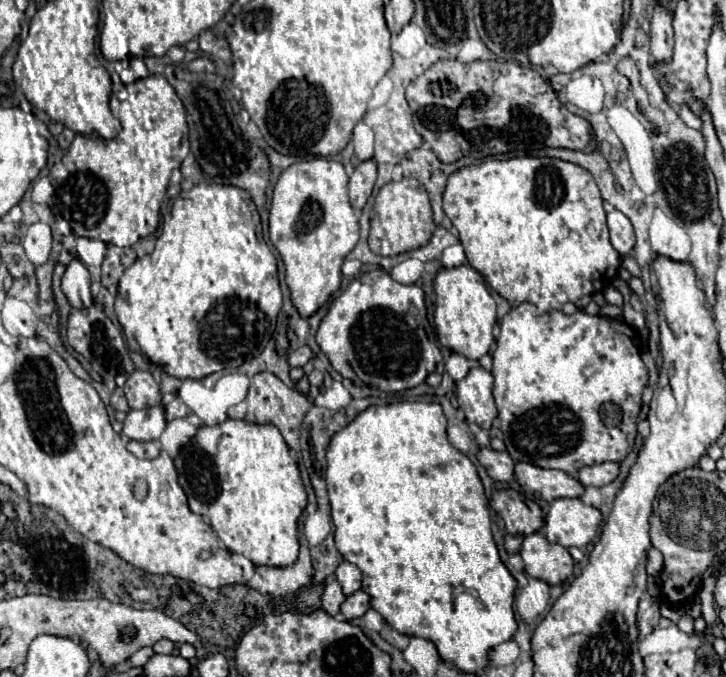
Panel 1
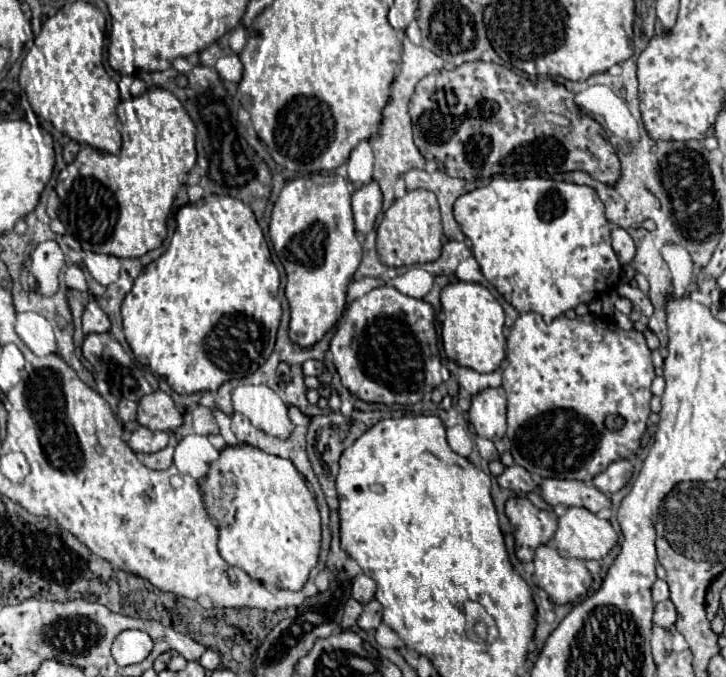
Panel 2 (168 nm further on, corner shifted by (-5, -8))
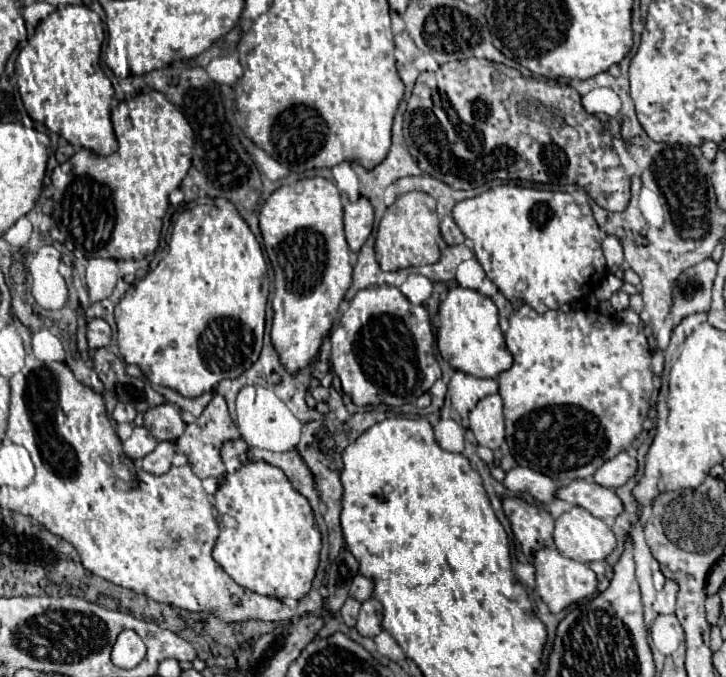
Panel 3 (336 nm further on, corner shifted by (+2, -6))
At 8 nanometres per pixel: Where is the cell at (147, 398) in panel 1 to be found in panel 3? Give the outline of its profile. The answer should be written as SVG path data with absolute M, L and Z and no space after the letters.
M172 404L156 406L144 414L144 426L158 442L176 442L184 434L184 420Z

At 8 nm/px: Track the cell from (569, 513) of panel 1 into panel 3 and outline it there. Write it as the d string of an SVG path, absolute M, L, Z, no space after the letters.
M574 506L556 520L554 544L566 558L586 564L606 560L606 556L616 548L616 538L604 520Z

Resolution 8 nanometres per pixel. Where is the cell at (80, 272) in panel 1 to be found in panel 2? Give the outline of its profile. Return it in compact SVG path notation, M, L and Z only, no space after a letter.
M89 296L89 302L85 304L85 310L83 310L83 332L85 334L89 334L89 332L107 332L109 326L111 326L109 318L99 308L95 296Z

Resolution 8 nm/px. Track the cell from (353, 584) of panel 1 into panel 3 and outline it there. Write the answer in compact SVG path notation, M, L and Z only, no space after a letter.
M358 574L350 586L350 596L358 602L366 602L372 596L372 582L366 576Z

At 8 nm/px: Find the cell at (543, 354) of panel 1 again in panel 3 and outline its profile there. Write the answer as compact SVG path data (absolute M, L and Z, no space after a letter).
M522 304L512 316L510 316L510 328L506 332L506 344L508 350L514 356L514 366L498 376L500 384L500 396L504 400L504 416L506 416L506 442L510 446L510 452L514 460L520 466L532 468L540 474L546 474L554 480L562 480L564 484L570 480L580 480L586 476L592 476L604 462L612 460L616 454L628 450L628 446L634 442L634 438L642 432L642 422L646 420L648 406L650 406L650 396L652 396L652 352L648 346L646 336L638 330L638 326L624 324L618 318L604 316L598 310L548 310L546 314L538 314L534 308L528 304Z

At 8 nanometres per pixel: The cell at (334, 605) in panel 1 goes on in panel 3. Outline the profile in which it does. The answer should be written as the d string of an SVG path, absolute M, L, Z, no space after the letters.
M348 598L348 600L344 602L344 606L342 606L342 618L344 618L346 626L354 628L356 618L358 618L358 612L360 612L360 606L362 606L362 604L360 604L358 600L354 600L354 598Z

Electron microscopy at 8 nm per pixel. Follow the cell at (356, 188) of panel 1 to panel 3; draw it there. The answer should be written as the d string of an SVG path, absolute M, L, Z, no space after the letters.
M366 198L358 202L348 202L344 206L344 236L350 252L358 252L368 240L374 224L374 210Z

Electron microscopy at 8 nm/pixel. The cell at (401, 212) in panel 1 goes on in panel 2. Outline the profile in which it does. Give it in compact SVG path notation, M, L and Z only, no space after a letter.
M409 190L403 198L397 198L391 208L385 212L381 224L377 226L377 254L385 266L411 266L411 264L425 264L437 260L441 254L441 216L439 204L433 192L429 190Z

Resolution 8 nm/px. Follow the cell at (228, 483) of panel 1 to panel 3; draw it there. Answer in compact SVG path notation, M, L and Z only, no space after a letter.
M266 462L244 464L234 474L224 476L224 482L214 494L214 498L216 498L220 536L216 540L216 548L212 556L224 568L224 572L236 584L256 594L270 596L276 600L282 600L282 598L302 600L312 588L312 580L316 576L316 568L320 562L322 542L320 542L320 530L314 522L310 504L306 502L306 498L302 498L302 494L298 494L290 486L290 482L286 482L286 474L282 474L282 470Z

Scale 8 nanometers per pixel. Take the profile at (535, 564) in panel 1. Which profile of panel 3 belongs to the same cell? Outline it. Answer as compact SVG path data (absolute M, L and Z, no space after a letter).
M540 548L534 556L534 566L536 566L536 592L540 594L542 602L548 606L552 614L558 614L584 598L590 598L598 588L598 578L588 564L566 558L556 548Z

